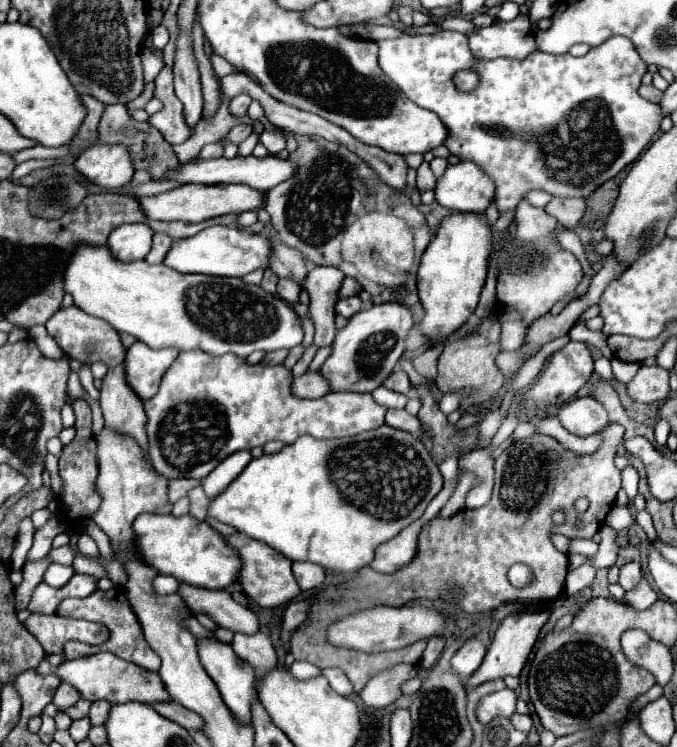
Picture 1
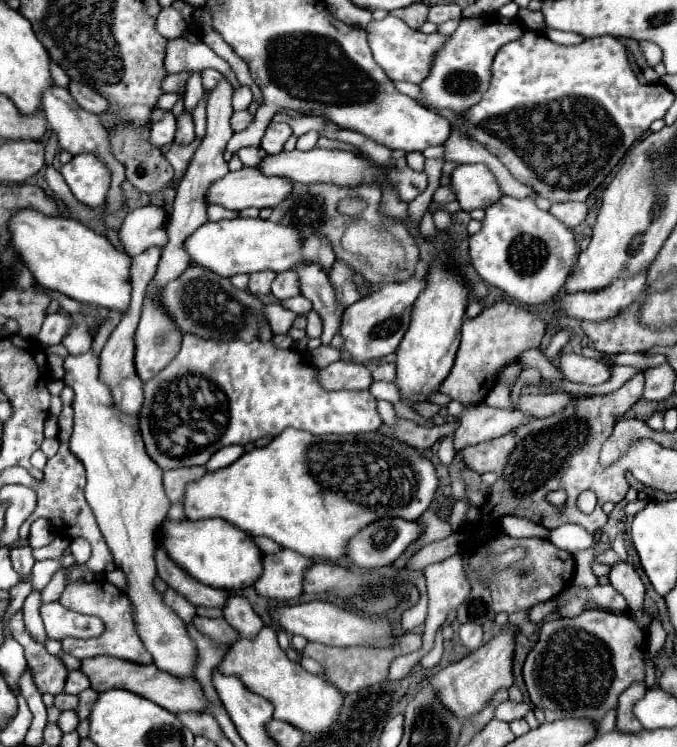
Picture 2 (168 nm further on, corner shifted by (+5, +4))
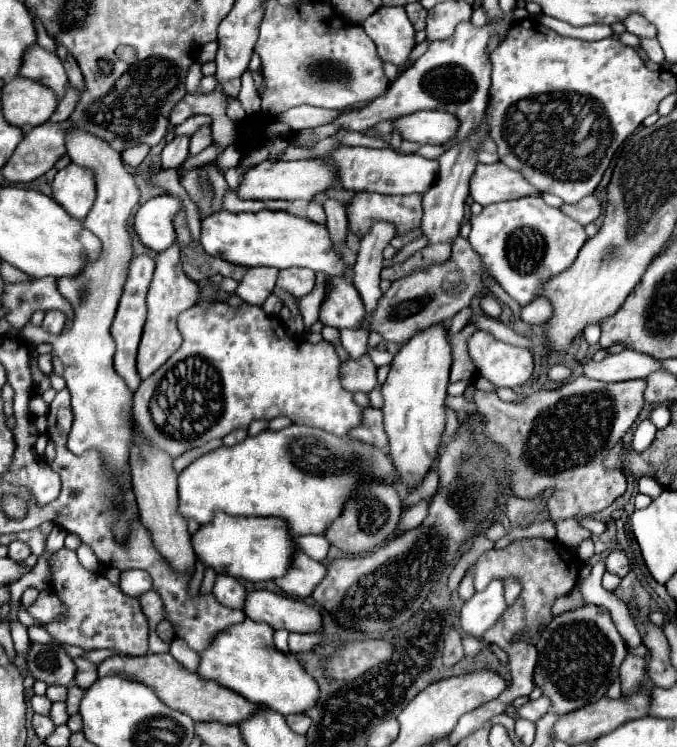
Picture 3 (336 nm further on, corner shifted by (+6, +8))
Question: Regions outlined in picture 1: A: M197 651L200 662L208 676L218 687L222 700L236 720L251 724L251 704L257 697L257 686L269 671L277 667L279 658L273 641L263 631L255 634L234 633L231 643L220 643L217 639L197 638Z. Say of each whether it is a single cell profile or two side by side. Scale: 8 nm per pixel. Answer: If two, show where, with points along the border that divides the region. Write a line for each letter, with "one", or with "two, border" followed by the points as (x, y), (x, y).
A: two, border (231, 643), (233, 651), (252, 667), (254, 672), (253, 684), (256, 687)

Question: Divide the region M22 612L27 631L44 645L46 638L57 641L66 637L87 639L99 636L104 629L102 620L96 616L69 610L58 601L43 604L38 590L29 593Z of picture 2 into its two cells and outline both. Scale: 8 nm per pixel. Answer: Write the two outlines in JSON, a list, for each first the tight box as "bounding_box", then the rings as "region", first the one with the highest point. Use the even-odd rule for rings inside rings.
[{"bounding_box":[22,590,48,645],"region":[[[32,590],[23,604],[22,612],[27,631],[37,642],[45,645],[48,637],[40,614],[42,604],[41,593],[38,590]]]},{"bounding_box":[40,601,104,641],"region":[[[58,601],[42,604],[40,614],[47,637],[57,641],[66,637],[79,639],[97,637],[104,629],[102,620],[96,616],[69,610]]]}]

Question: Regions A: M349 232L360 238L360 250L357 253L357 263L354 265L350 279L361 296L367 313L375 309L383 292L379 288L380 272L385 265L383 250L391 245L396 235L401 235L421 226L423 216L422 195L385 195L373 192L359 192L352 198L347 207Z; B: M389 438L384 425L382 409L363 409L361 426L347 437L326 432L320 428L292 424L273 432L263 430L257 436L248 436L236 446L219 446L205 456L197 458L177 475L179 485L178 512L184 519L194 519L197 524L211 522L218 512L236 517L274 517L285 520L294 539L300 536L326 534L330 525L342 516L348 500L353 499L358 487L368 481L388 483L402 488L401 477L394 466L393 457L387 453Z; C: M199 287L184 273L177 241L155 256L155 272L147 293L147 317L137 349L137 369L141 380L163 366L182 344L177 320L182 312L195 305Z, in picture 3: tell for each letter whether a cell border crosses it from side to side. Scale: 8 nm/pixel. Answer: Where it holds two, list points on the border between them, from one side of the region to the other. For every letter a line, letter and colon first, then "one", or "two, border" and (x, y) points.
A: two, border (397, 234), (396, 228), (391, 221), (375, 220), (368, 231), (360, 238)
B: two, border (349, 436), (367, 443), (376, 444), (385, 450)
C: one

